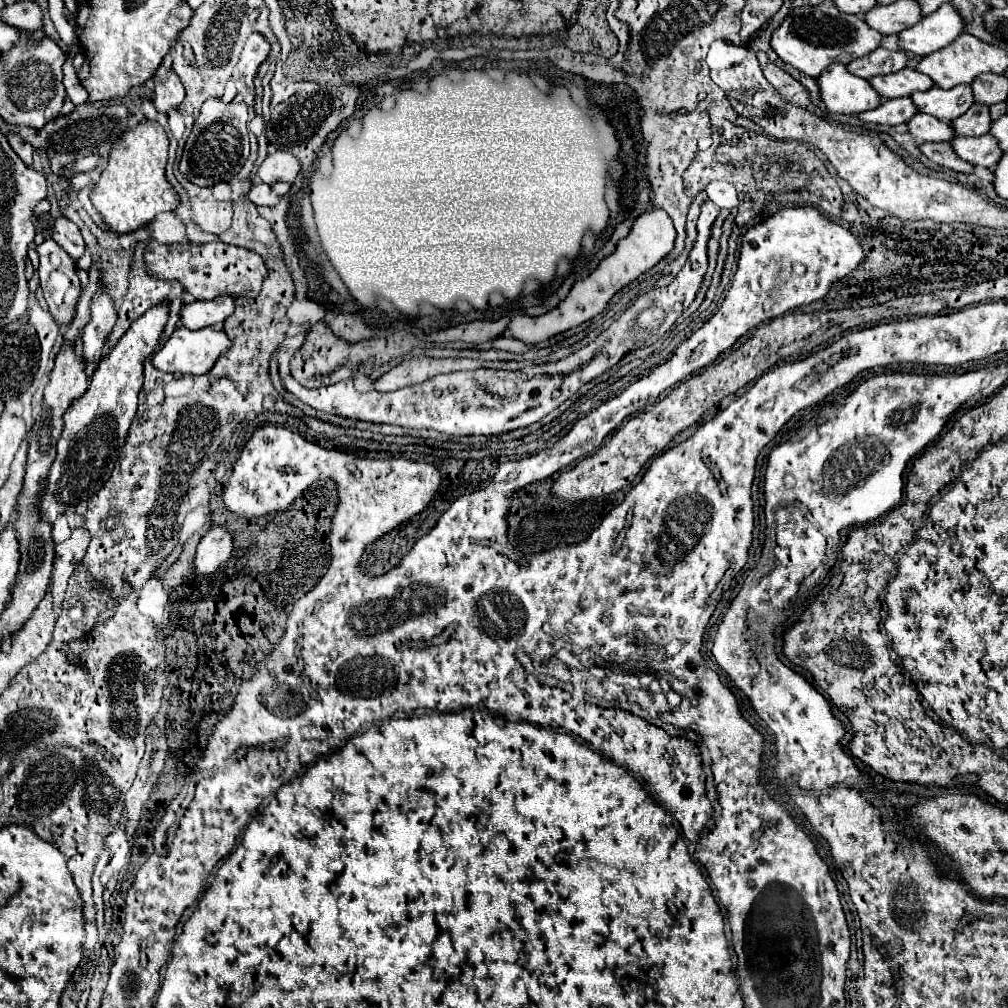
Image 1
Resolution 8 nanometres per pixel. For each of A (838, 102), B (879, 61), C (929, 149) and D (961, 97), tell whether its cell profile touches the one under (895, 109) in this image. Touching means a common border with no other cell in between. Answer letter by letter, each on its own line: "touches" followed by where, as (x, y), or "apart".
A: touches (870, 109)
B: apart
C: apart
D: touches (913, 103)

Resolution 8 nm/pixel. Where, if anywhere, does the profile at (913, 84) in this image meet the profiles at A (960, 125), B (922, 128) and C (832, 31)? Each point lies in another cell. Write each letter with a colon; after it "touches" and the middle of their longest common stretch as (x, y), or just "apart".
A: apart
B: apart
C: apart

